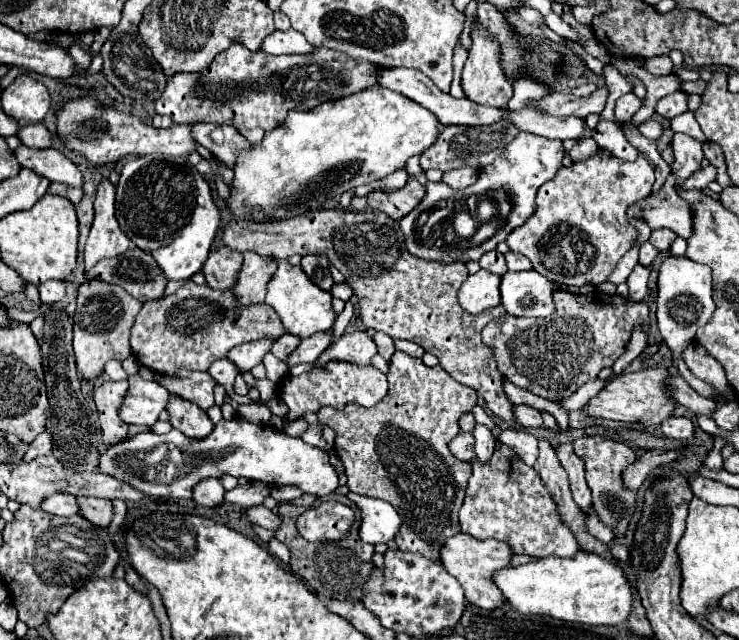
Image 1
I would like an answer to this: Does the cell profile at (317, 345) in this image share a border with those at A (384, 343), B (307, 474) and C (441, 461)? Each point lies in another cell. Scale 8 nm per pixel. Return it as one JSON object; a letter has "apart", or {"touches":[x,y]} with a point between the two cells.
{"A":"apart","B":"apart","C":"apart"}

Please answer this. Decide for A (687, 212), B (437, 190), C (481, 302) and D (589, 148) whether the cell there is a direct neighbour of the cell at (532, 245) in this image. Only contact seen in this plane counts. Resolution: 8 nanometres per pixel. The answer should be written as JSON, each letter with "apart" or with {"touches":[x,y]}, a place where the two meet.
{"A":{"touches":[636,202]},"B":{"touches":[535,203]},"C":"apart","D":{"touches":[586,158]}}

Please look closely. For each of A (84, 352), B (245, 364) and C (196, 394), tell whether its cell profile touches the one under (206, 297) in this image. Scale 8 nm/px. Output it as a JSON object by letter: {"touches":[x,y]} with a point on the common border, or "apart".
{"A":{"touches":[131,329]},"B":{"touches":[249,341]},"C":{"touches":[179,371]}}

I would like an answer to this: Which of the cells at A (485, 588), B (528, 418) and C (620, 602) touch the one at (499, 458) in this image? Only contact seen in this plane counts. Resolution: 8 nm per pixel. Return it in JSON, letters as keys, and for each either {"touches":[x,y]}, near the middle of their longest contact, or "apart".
{"A":{"touches":[491,538]},"B":"apart","C":{"touches":[559,556]}}

